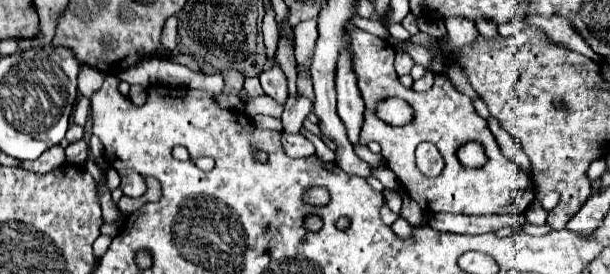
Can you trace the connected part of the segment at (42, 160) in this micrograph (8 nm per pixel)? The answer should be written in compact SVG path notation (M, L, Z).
M54 145L52 149L48 149L42 157L38 157L36 161L30 161L30 163L20 163L18 167L26 169L26 171L32 171L32 173L48 173L52 169L56 169L58 165L66 163L66 155L64 155L64 149L60 145Z

